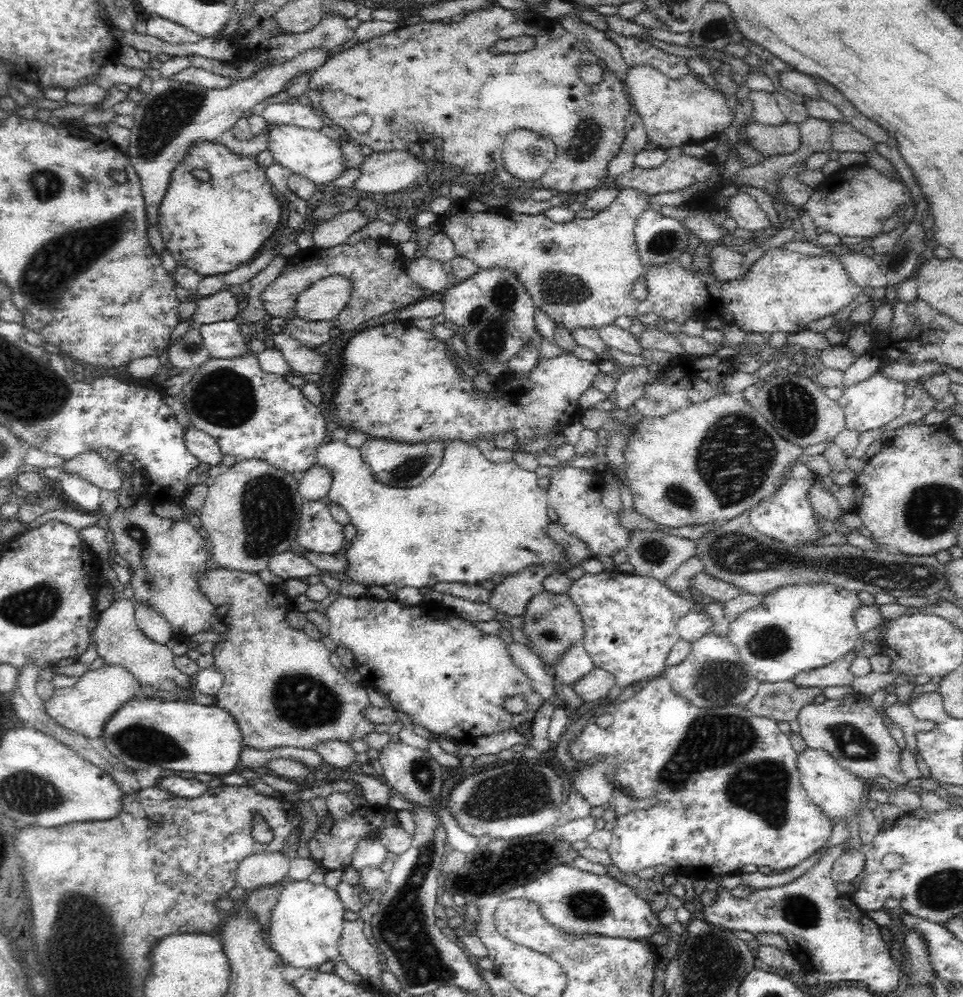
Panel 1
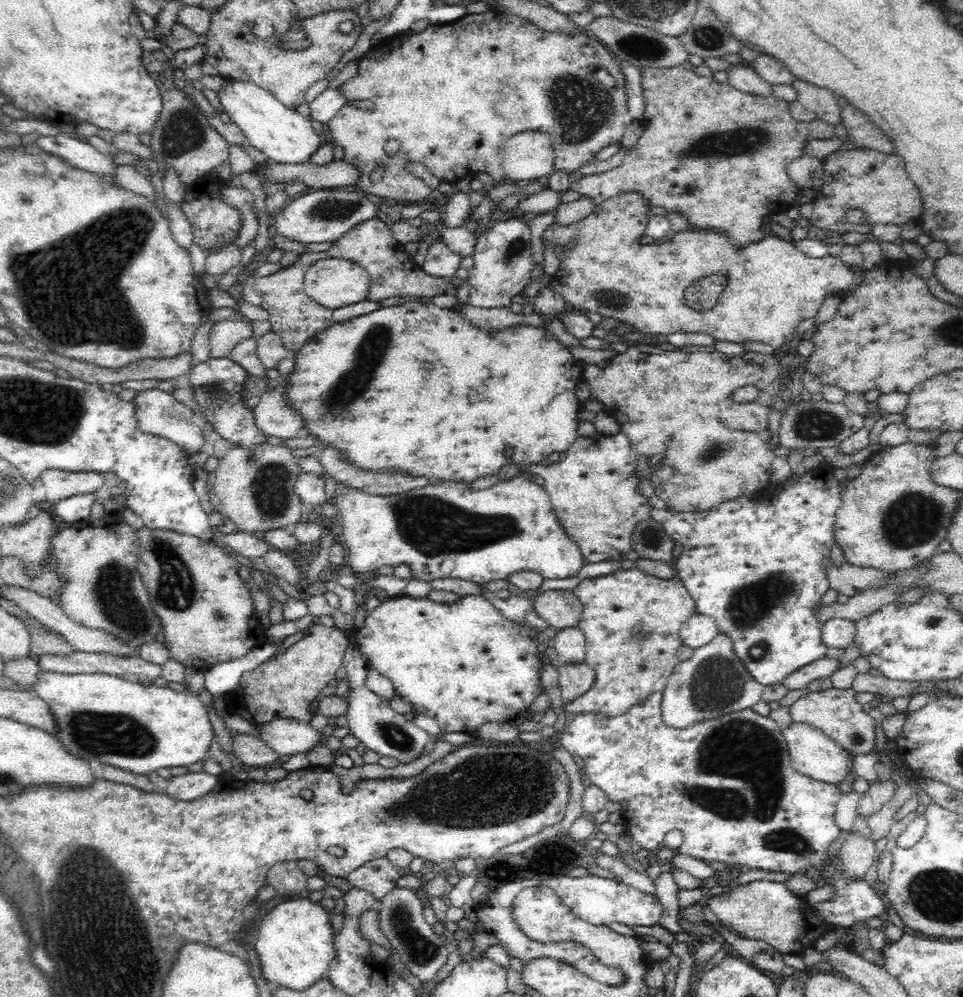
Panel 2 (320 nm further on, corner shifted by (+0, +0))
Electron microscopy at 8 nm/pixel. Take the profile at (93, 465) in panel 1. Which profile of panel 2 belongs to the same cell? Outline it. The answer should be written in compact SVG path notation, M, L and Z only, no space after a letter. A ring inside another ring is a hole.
M45 470L39 476L45 486L47 502L56 503L71 496L103 492L104 479L99 472Z

